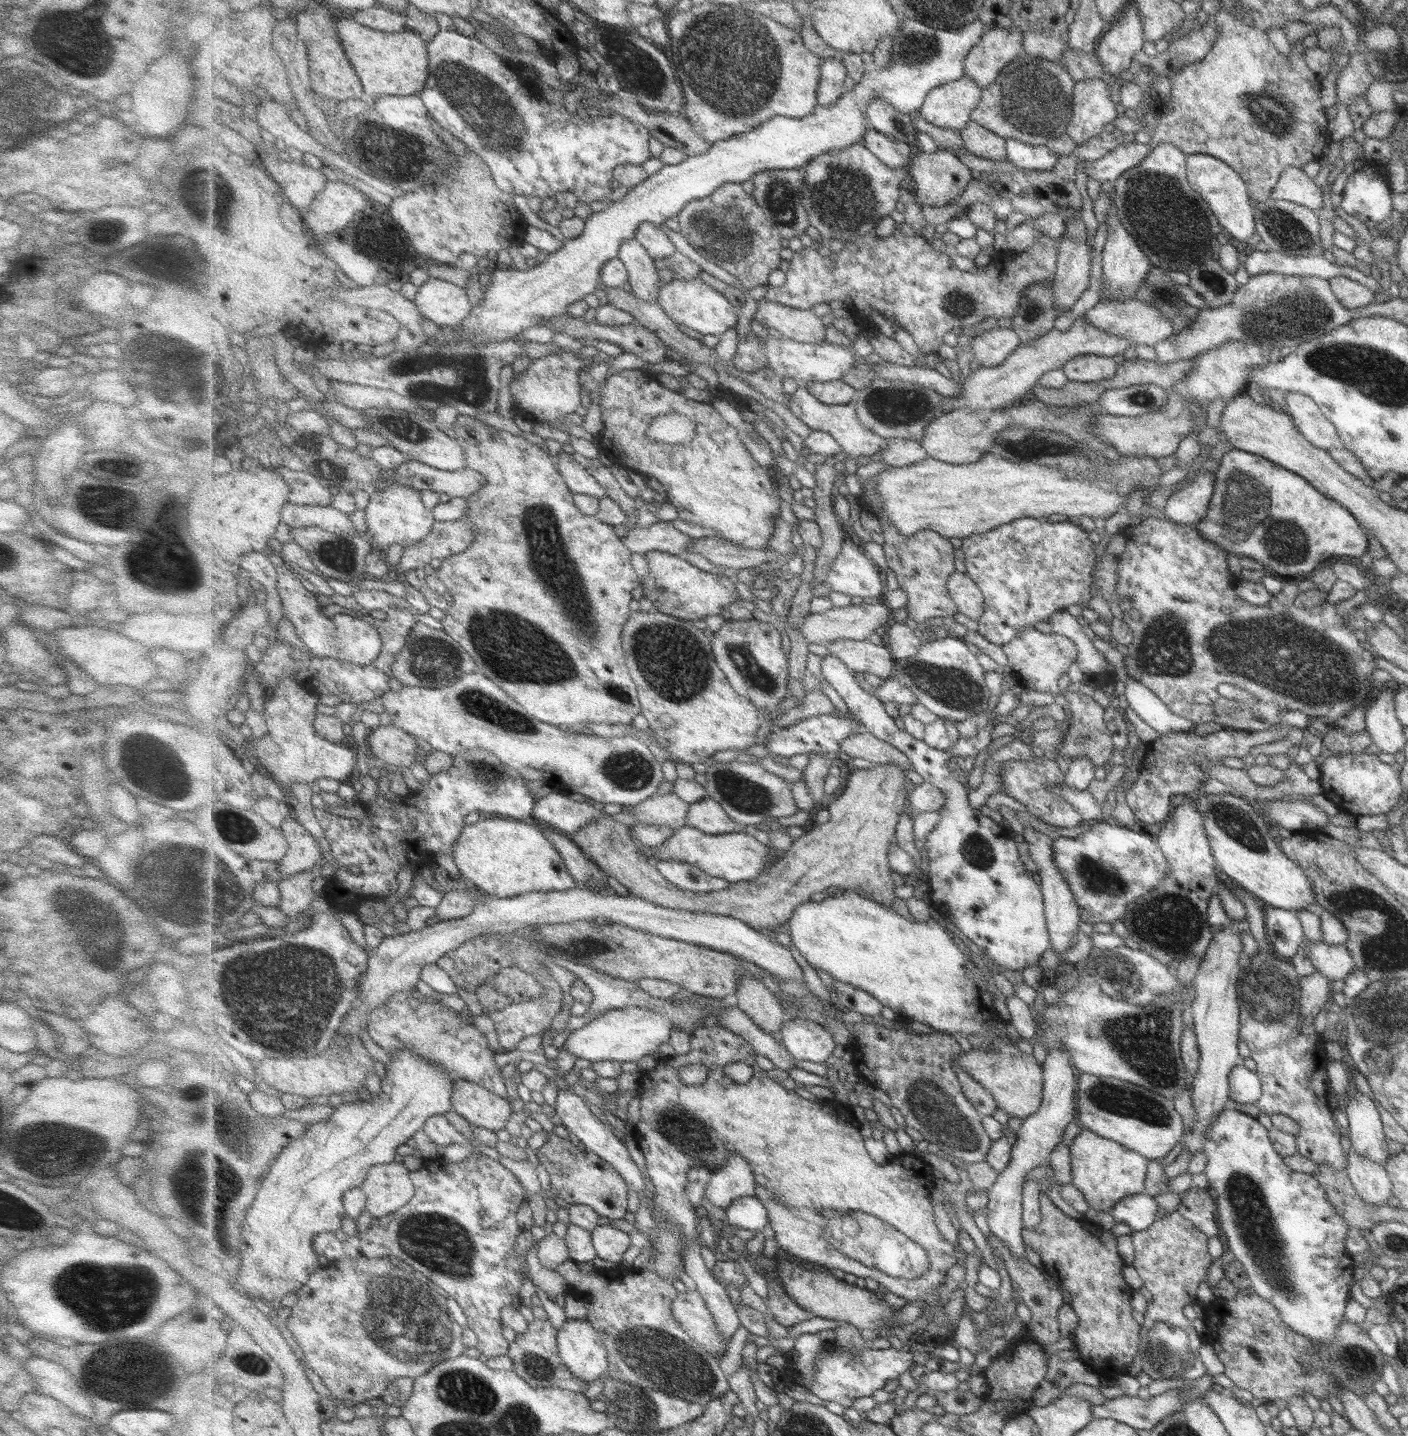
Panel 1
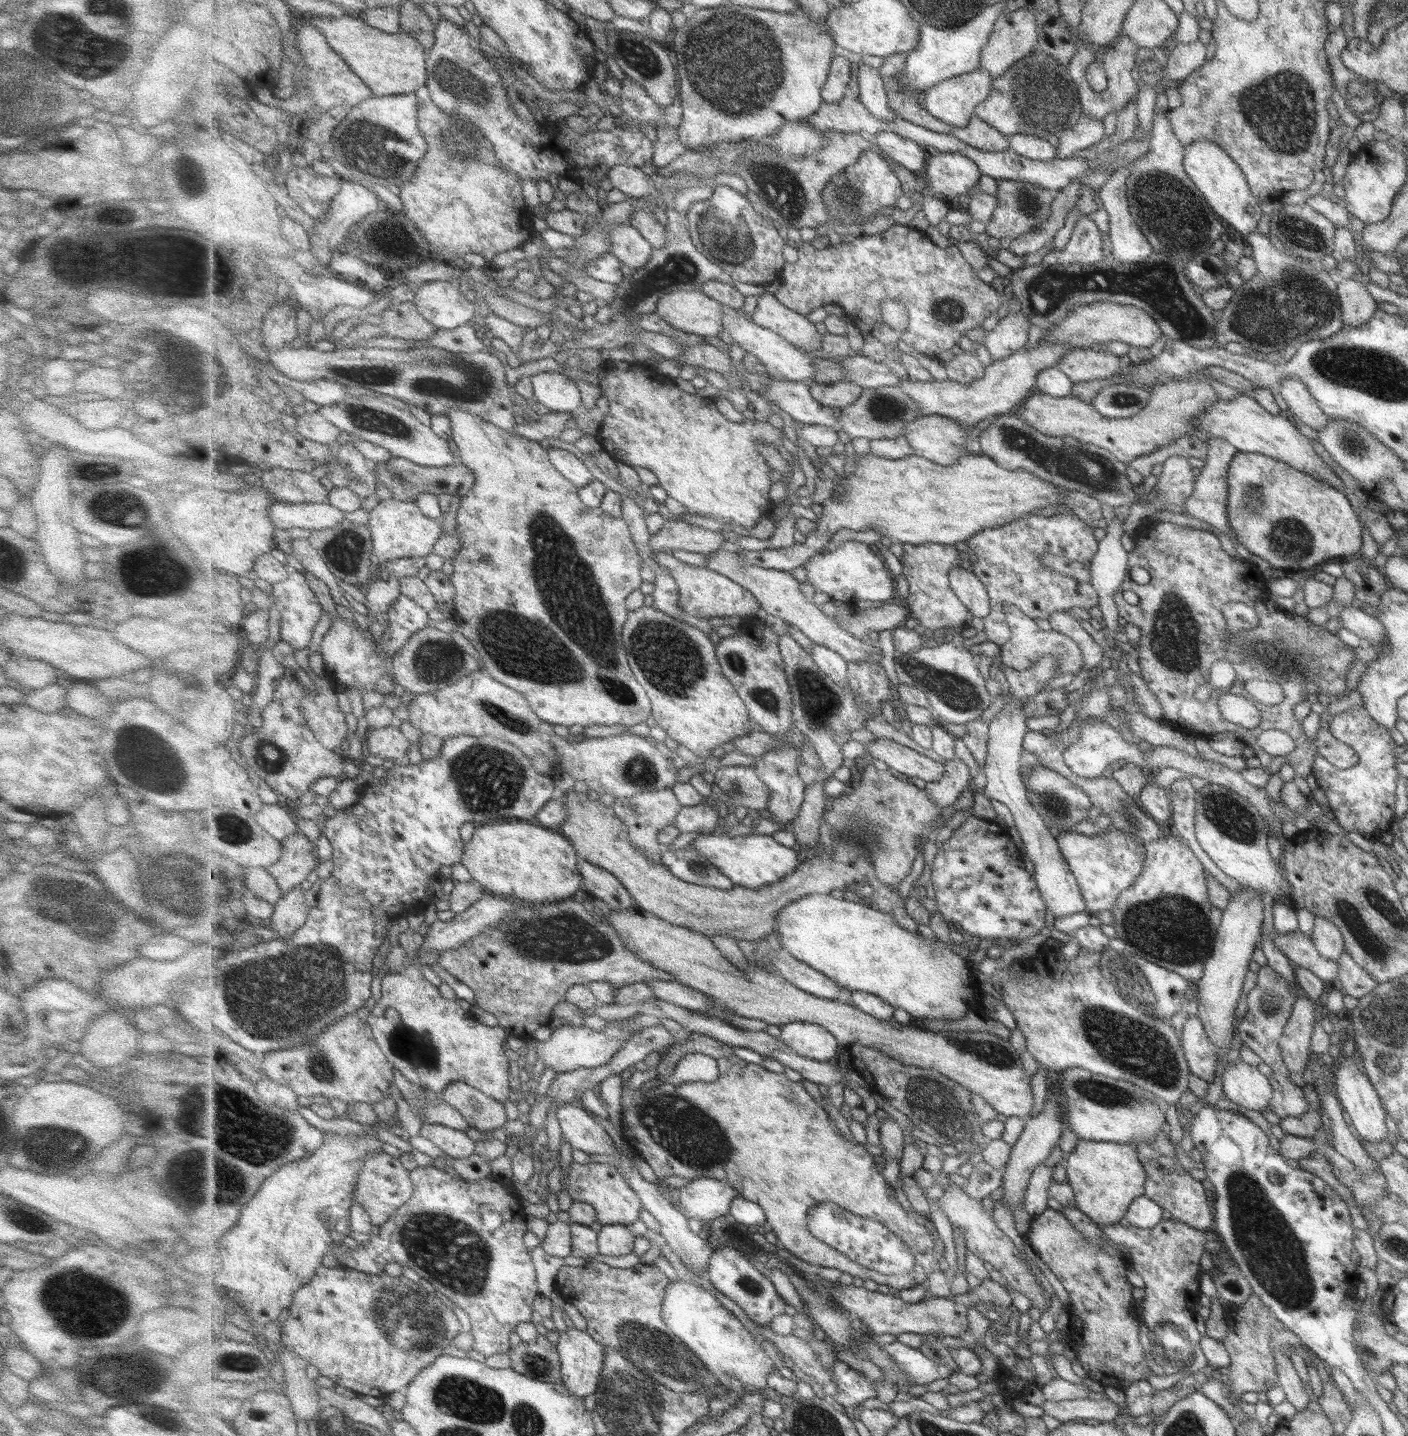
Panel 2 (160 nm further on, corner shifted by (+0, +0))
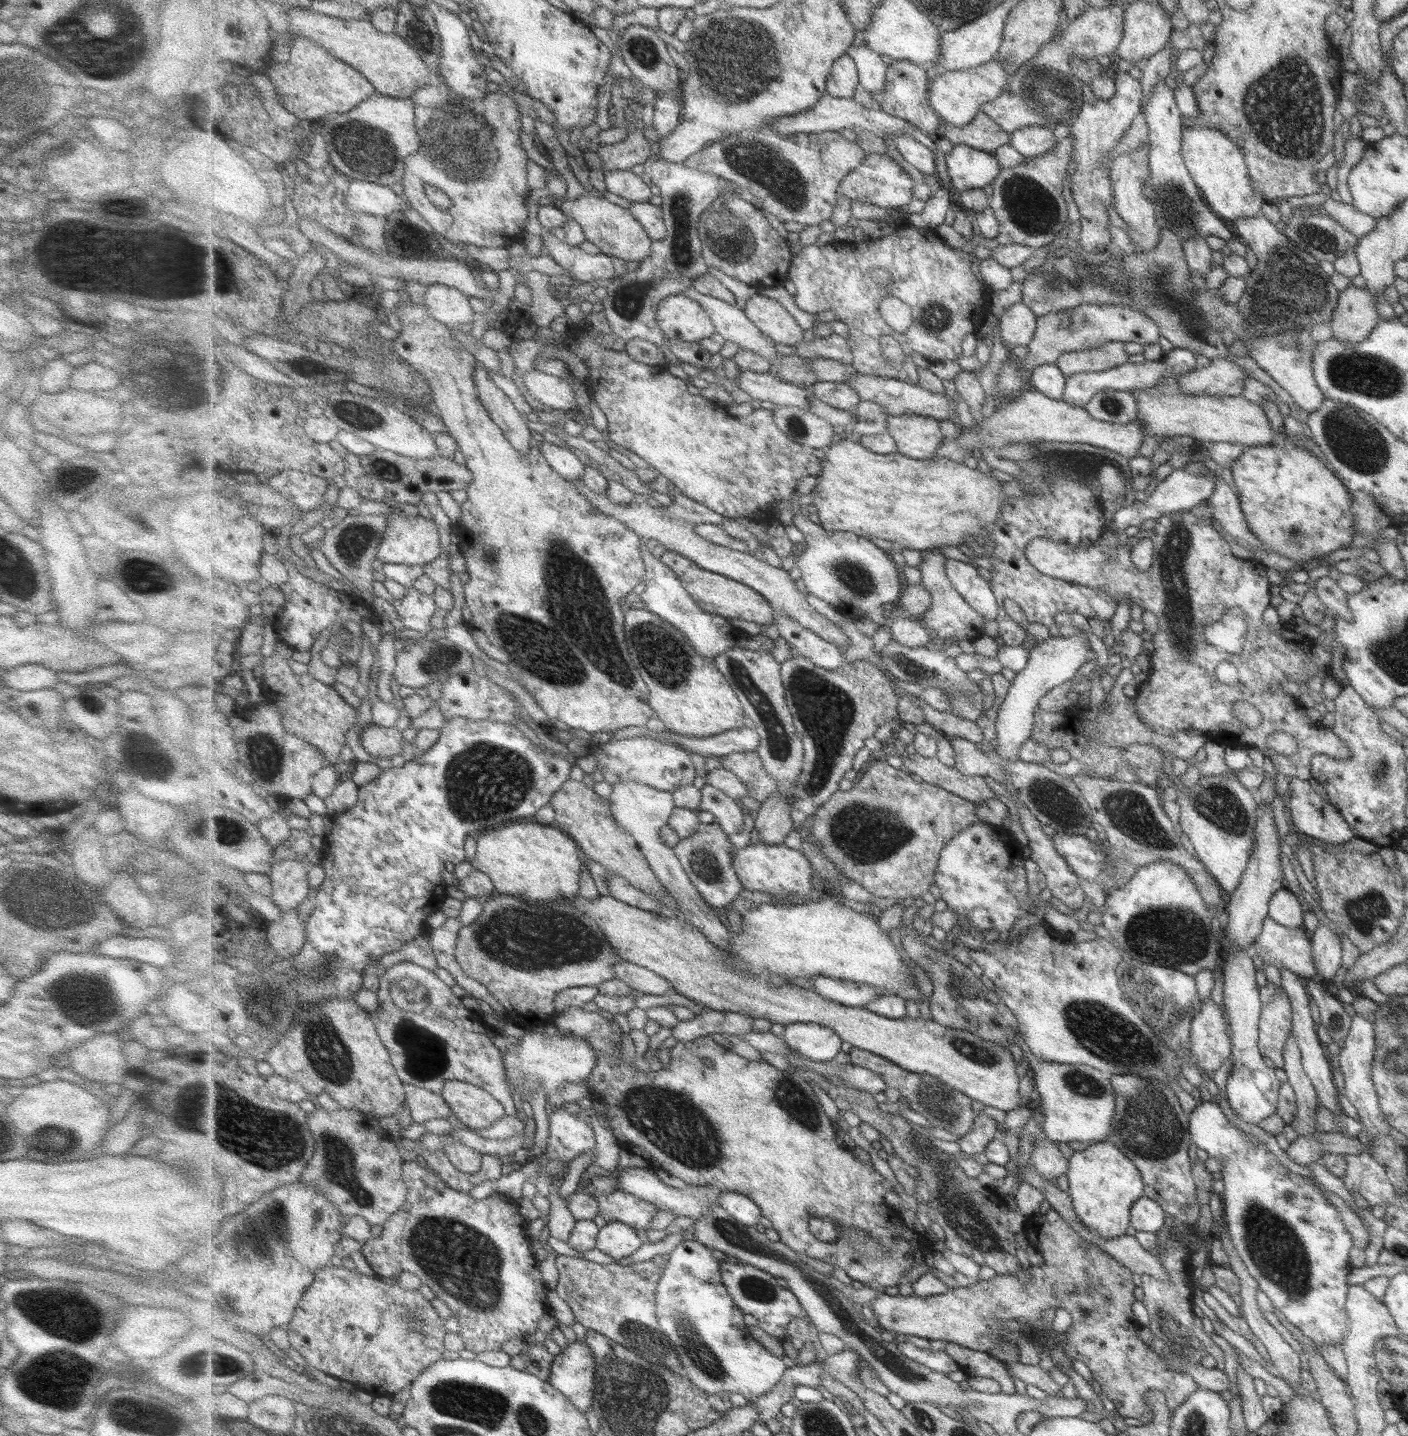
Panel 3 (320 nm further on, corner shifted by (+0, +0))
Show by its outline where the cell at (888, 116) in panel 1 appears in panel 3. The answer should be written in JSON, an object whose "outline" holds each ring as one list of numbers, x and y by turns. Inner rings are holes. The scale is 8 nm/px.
{"outline":[[855,44,848,50,848,54,854,58,858,66,860,85,871,94,882,91,885,88,889,67,881,58,882,54,871,50,871,47]]}

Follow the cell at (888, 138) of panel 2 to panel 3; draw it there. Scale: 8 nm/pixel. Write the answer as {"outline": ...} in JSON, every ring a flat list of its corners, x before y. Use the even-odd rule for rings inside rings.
{"outline":[[905,134,893,138,895,148,907,163,913,165,920,173,936,176,935,154,925,144]]}

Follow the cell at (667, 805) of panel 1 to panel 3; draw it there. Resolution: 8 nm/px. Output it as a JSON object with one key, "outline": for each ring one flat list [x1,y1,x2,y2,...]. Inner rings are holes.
{"outline":[[619,781,618,784,613,785,609,799,614,818,629,835,635,837,644,857,649,861,651,870,654,870,654,875,659,878,659,883,667,888,667,893,677,899,679,917,698,926,699,930,715,943,715,946,727,950,730,945,730,930,721,922,714,907,708,905,702,894,697,891,674,847,667,846,667,843,662,841,662,828,669,824,671,815,677,808,674,794,633,781]]}

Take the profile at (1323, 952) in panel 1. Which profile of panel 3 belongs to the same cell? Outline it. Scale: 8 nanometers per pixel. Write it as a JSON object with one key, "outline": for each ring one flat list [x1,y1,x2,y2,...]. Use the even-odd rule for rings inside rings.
{"outline":[[1265,916,1249,950,1250,953,1257,954,1261,958,1263,966,1270,964,1277,967,1278,971,1288,970,1300,978,1316,979,1317,977,1310,955,1310,940,1302,928,1286,927]]}

